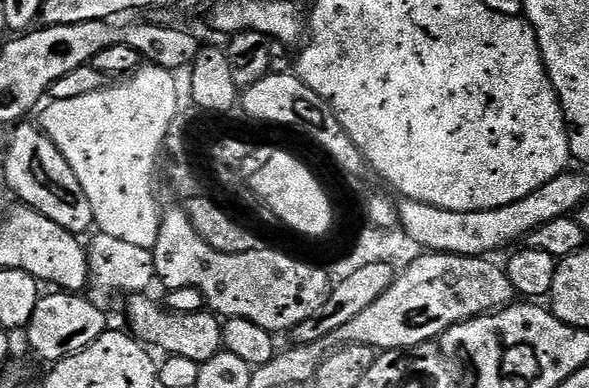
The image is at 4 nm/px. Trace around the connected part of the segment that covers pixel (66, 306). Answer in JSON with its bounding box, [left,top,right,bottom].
[23,290,110,365]

